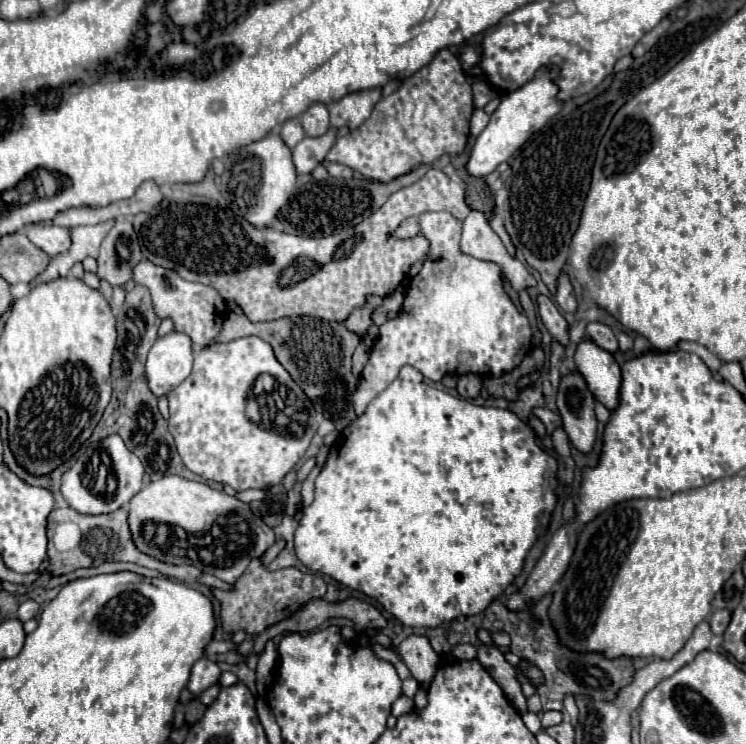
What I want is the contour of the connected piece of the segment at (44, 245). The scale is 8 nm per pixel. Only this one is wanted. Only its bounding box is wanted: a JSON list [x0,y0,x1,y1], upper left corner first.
[26,224,70,256]

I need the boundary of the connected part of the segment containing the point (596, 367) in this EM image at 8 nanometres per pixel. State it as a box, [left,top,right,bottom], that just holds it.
[574,340,622,410]

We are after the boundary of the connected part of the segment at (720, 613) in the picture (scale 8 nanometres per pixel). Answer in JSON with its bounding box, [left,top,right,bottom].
[710,610,730,634]

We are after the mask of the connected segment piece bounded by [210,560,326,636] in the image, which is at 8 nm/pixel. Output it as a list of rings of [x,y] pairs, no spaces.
[[[252,560],[246,572],[236,580],[232,590],[210,588],[214,598],[220,602],[220,622],[226,634],[244,630],[246,634],[260,634],[272,624],[292,616],[306,602],[326,594],[326,582],[312,572],[300,572],[298,568],[282,568],[276,572],[266,570],[258,560]]]

